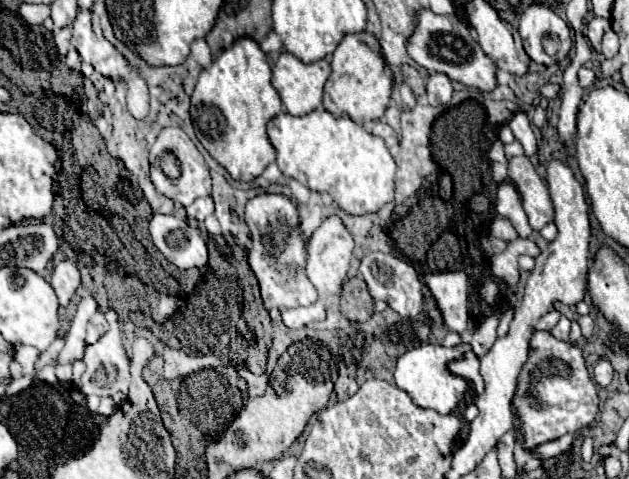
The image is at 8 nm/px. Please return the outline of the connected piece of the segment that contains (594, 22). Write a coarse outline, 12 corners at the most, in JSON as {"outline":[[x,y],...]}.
{"outline":[[592,17],[586,25],[586,37],[598,51],[608,19]]}

